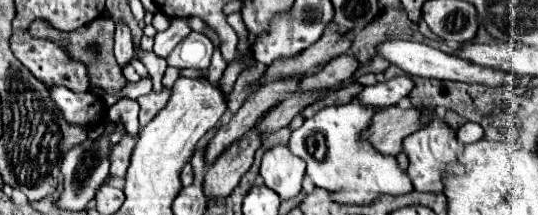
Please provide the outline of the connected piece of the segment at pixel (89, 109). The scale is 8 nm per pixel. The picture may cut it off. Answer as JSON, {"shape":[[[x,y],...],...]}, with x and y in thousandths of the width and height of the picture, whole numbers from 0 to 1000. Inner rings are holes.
{"shape":[[[93,405],[93,442],[108,507],[119,526],[119,544],[152,591],[167,591],[171,544],[182,526],[193,526],[190,460],[171,442],[167,423],[160,433],[134,433],[123,405]]]}

